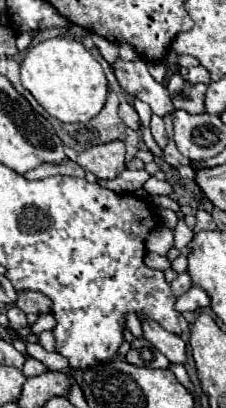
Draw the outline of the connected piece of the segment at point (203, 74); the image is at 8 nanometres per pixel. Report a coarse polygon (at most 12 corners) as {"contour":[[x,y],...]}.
{"contour":[[202,65],[182,69],[190,83],[210,83],[210,73]]}

